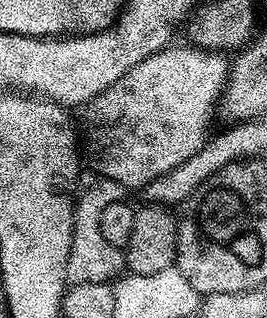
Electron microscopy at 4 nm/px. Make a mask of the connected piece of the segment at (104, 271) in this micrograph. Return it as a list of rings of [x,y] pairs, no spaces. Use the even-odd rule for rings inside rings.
[[[98,177],[97,183],[76,199],[73,208],[73,235],[71,236],[71,252],[67,256],[67,272],[65,281],[69,284],[95,284],[96,282],[112,283],[125,270],[125,256],[122,247],[107,244],[103,240],[103,232],[99,232],[99,212],[107,208],[107,204],[122,201],[127,194],[126,187],[110,178]]]

